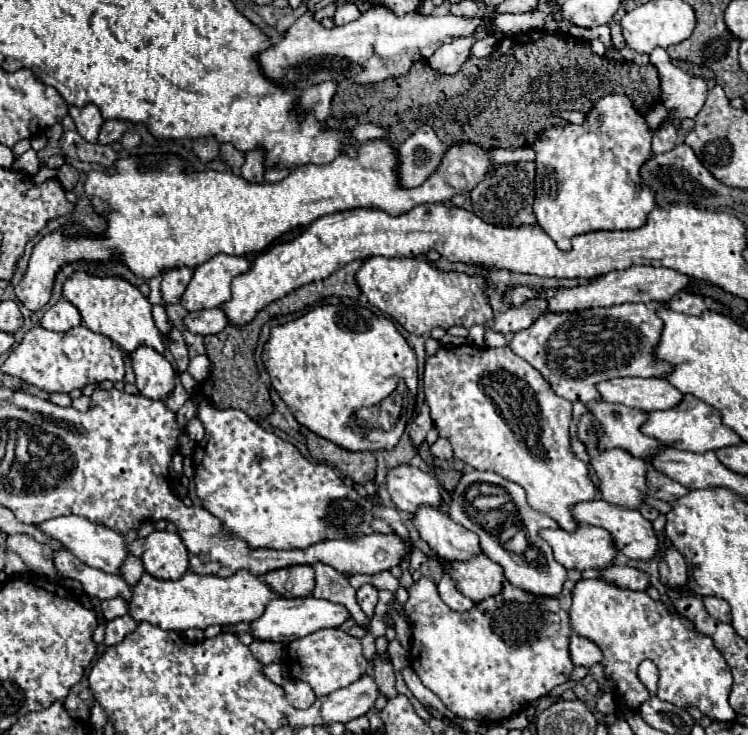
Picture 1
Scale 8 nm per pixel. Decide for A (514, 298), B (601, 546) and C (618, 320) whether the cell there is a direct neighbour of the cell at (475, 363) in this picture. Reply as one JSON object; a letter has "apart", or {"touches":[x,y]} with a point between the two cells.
{"A":"apart","B":{"touches":[568,529]},"C":{"touches":[539,372]}}

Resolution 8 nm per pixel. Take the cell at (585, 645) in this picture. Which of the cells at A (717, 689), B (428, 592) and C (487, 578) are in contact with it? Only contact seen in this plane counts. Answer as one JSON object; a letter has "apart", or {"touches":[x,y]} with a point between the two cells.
{"A":{"touches":[593,642]},"B":{"touches":[569,650]},"C":"apart"}

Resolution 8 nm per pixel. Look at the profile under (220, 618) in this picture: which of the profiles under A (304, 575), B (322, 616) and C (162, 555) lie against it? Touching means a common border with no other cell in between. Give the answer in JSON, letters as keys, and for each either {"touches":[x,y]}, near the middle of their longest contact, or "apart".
{"A":{"touches":[270,586]},"B":{"touches":[265,609]},"C":{"touches":[165,578]}}

